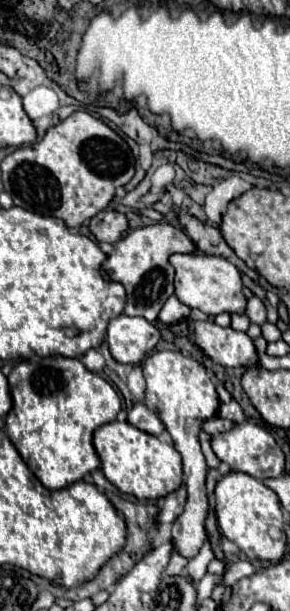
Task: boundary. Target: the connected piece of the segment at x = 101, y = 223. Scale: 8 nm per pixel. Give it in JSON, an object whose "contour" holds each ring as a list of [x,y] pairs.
{"contour":[[[103,210],[91,218],[89,230],[97,238],[97,242],[115,244],[127,232],[127,216],[115,210]]]}

